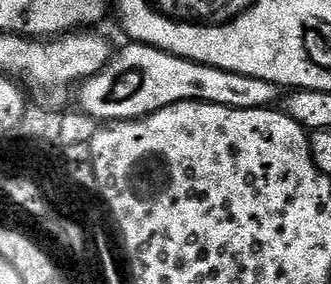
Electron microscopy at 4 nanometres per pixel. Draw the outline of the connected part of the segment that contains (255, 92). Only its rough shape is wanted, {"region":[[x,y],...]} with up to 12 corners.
{"region":[[133,41],[78,91],[97,121],[200,101],[273,108],[278,84]]}

